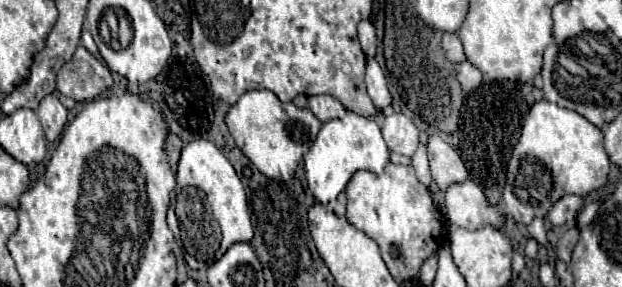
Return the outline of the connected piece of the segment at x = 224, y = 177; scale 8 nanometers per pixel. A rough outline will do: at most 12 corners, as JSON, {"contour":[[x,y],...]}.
{"contour":[[205,139],[183,147],[167,223],[180,188],[207,193],[221,251],[254,237],[247,197],[227,157]]}

